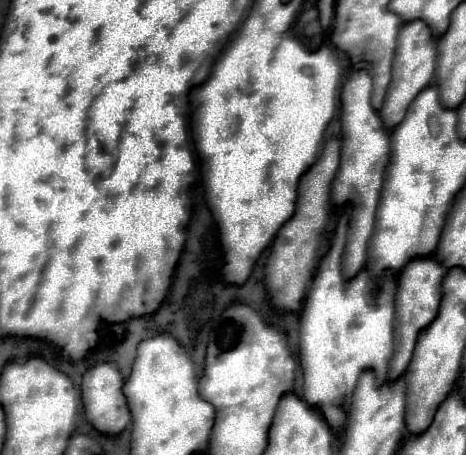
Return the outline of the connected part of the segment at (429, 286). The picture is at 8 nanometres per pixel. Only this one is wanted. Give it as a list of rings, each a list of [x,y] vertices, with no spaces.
[[[433,258],[411,260],[399,274],[397,292],[395,292],[395,352],[389,362],[389,382],[391,378],[401,378],[405,368],[411,362],[411,354],[415,350],[415,342],[419,334],[431,324],[435,318],[435,310],[439,310],[439,302],[443,298],[443,278],[445,268]]]

